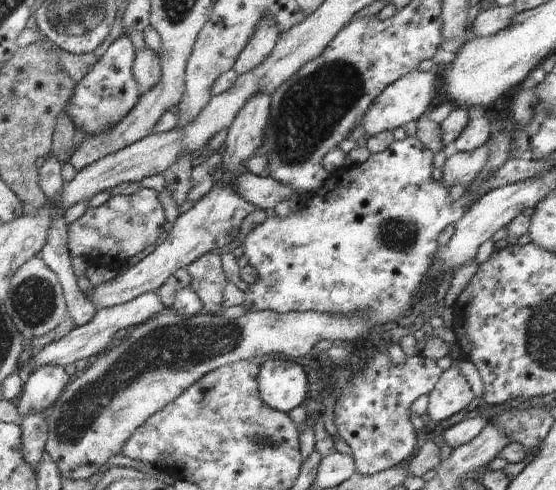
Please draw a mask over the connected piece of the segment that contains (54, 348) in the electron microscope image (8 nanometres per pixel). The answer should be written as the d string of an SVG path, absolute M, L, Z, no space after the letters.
M155 292L142 294L132 301L120 304L111 308L98 310L94 319L83 326L77 326L65 338L50 342L42 349L32 353L31 359L34 361L31 371L39 370L47 365L65 366L76 363L78 359L90 359L94 355L100 355L110 345L110 339L114 339L120 330L128 330L131 327L146 323L150 318L160 315L168 308L160 301L160 297Z

